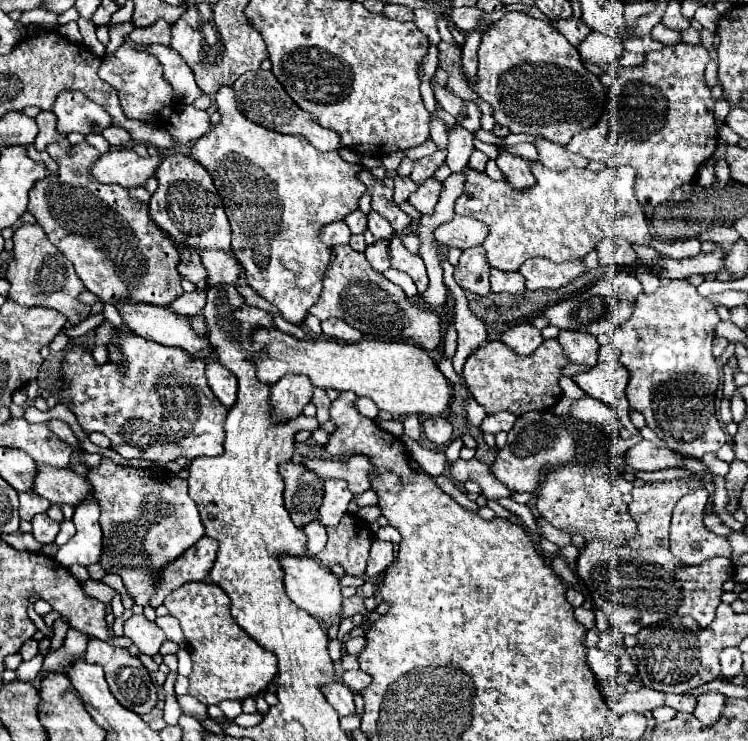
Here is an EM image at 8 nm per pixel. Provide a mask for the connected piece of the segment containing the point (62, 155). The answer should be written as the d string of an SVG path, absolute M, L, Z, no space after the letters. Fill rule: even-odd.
M66 139L60 143L50 143L48 153L60 167L58 175L48 175L36 183L36 189L30 193L28 211L44 227L46 237L56 243L56 247L62 249L62 253L74 263L76 275L84 281L86 289L98 295L104 303L114 305L116 301L166 305L180 297L184 291L180 287L180 273L176 271L180 259L178 251L170 237L150 219L148 207L144 203L132 201L126 189L120 189L118 185L104 185L88 177L88 165L92 165L100 153L86 141L72 145Z

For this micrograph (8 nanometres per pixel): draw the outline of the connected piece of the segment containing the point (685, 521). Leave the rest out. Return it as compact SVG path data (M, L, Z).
M694 489L692 493L684 495L674 507L672 525L670 525L670 553L676 559L680 559L684 565L700 565L712 557L732 559L730 543L724 537L710 533L702 523L702 513L706 503L708 503L708 489Z

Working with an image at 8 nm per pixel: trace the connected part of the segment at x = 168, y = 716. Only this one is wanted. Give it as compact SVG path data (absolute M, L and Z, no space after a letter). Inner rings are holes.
M166 703L164 705L164 719L166 719L166 723L168 725L176 725L178 723L178 717L182 715L182 711L180 711L180 705L178 703Z

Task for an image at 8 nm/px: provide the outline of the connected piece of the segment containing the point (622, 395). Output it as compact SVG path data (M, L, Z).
M598 363L590 371L576 373L572 379L586 395L608 403L616 411L618 419L626 429L630 429L632 433L638 433L628 417L628 411L630 411L626 401L628 377L630 377L630 371L622 363L614 363L614 365Z

